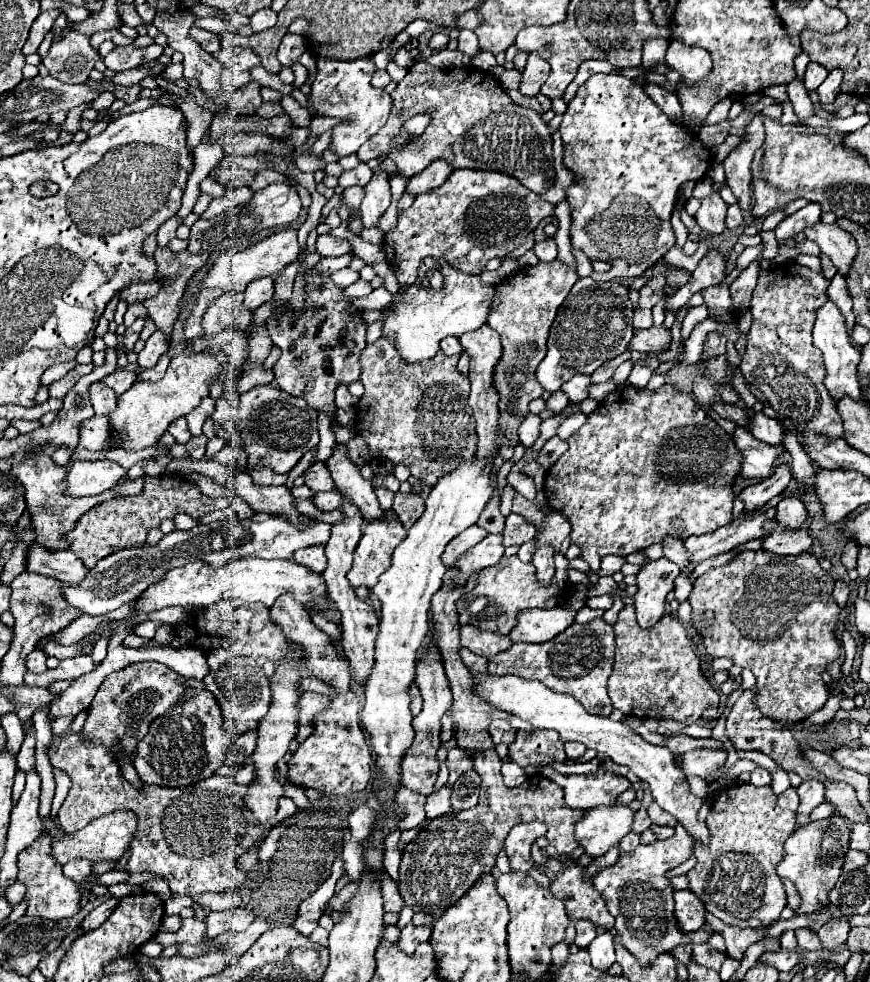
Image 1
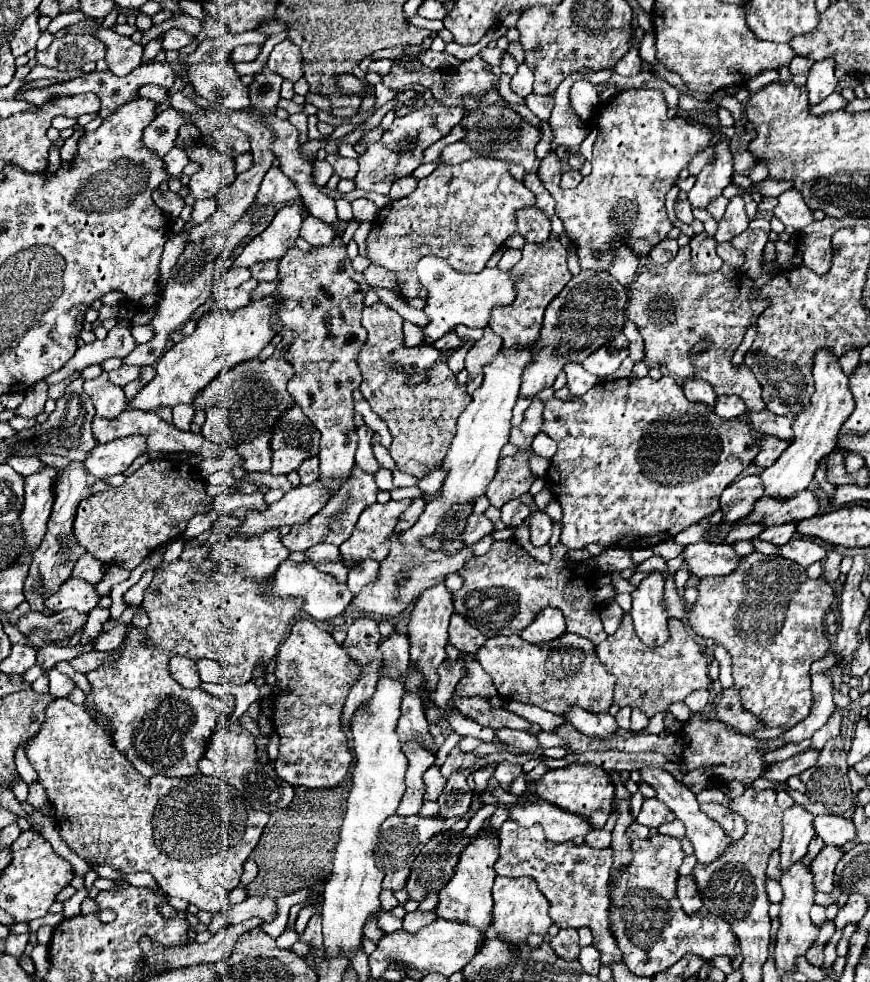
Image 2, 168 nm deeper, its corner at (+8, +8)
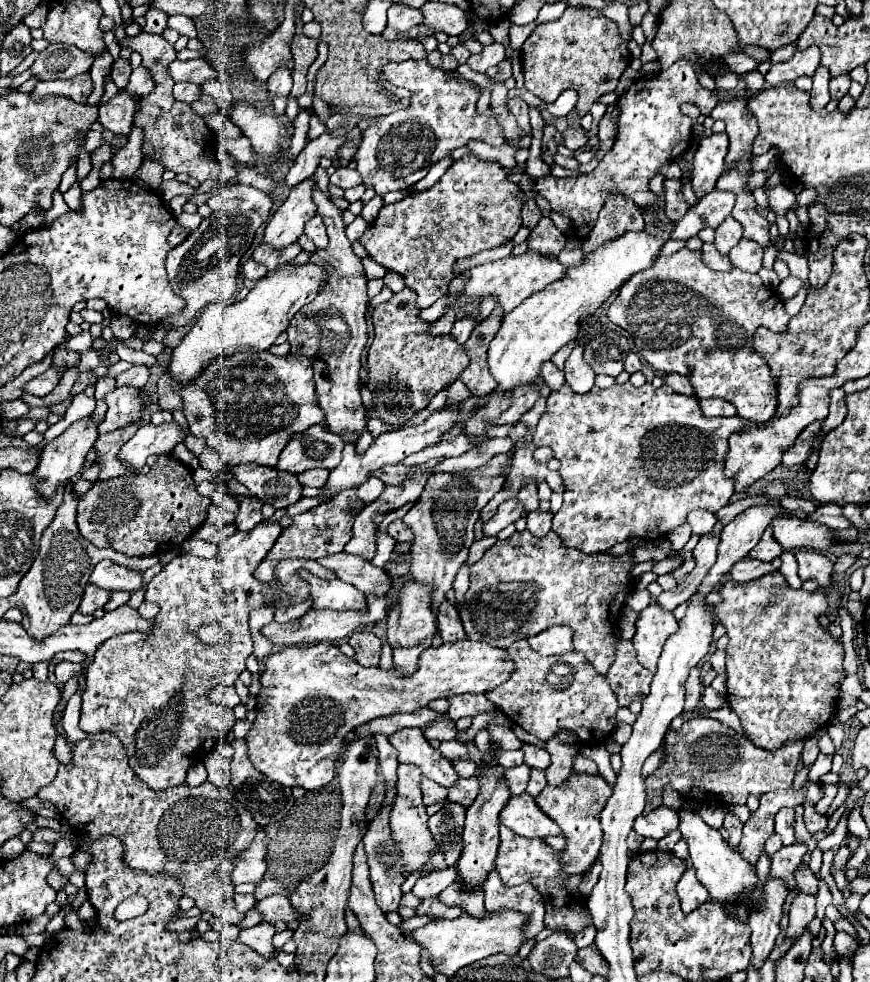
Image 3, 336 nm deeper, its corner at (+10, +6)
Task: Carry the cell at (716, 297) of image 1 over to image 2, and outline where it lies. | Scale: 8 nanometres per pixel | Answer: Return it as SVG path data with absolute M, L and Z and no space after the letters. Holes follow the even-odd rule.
M682 246L668 266L646 262L636 280L630 282L628 298L626 316L644 338L648 360L668 366L670 374L680 378L706 380L716 394L740 396L748 412L762 412L766 408L762 402L762 388L752 371L744 364L738 368L732 364L732 354L738 350L744 332L754 324L754 314L762 314L762 310L770 306L770 300L760 298L760 288L750 276L726 262L718 272L694 272L690 246ZM750 292L756 292L754 300L750 298ZM702 340L708 340L708 346L692 360L692 350Z

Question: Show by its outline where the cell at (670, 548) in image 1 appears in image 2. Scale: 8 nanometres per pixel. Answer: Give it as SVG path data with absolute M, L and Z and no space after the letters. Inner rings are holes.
M694 542L684 548L684 562L690 564L694 576L726 576L738 568L742 556L726 544Z

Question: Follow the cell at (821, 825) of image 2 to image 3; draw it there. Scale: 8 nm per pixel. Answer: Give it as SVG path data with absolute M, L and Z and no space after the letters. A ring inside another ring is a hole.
M804 802L804 822L806 822L806 828L810 834L814 832L826 832L828 828L828 818L818 814L810 802Z

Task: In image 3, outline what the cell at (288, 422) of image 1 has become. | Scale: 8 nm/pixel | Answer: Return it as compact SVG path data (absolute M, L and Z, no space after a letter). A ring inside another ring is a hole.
M310 426L292 436L280 454L278 470L300 474L310 468L336 468L342 460L344 440L332 436L324 426Z

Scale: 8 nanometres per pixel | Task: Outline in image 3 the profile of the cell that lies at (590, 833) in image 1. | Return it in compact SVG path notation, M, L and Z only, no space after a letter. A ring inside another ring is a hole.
M530 794L512 796L508 804L500 812L500 822L508 826L512 832L526 836L526 838L546 838L546 836L560 836L560 828L552 822L534 802Z

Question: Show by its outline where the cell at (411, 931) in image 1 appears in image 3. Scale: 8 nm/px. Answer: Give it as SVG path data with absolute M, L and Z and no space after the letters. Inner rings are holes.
M426 898L416 908L416 916L430 916L430 918L458 918L464 910L458 906L446 906L436 898Z

